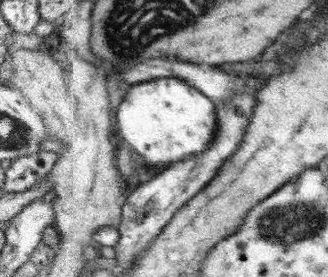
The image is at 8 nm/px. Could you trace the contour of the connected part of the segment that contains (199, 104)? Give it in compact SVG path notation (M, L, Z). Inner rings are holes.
M165 77L132 85L116 115L122 135L131 147L155 167L168 165L165 169L212 148L221 121L216 101L180 77Z

